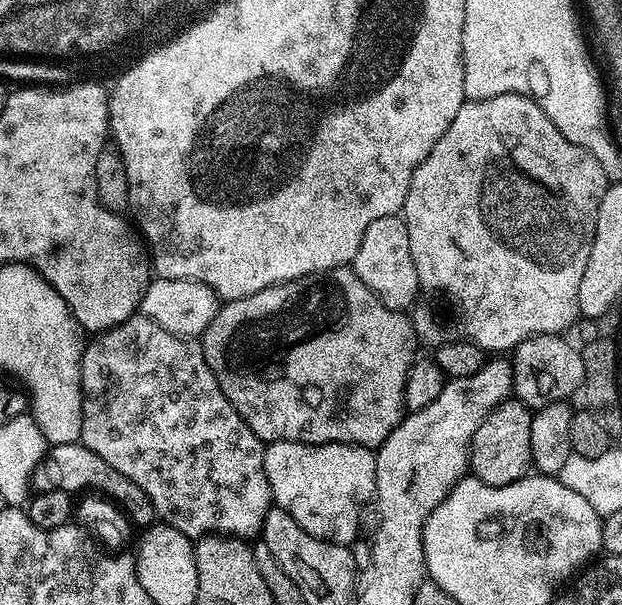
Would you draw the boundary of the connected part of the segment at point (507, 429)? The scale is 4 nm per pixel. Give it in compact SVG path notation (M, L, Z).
M512 397L500 407L491 410L486 421L479 426L471 442L469 471L474 478L485 481L485 485L500 487L524 478L531 467L531 428L532 408Z

